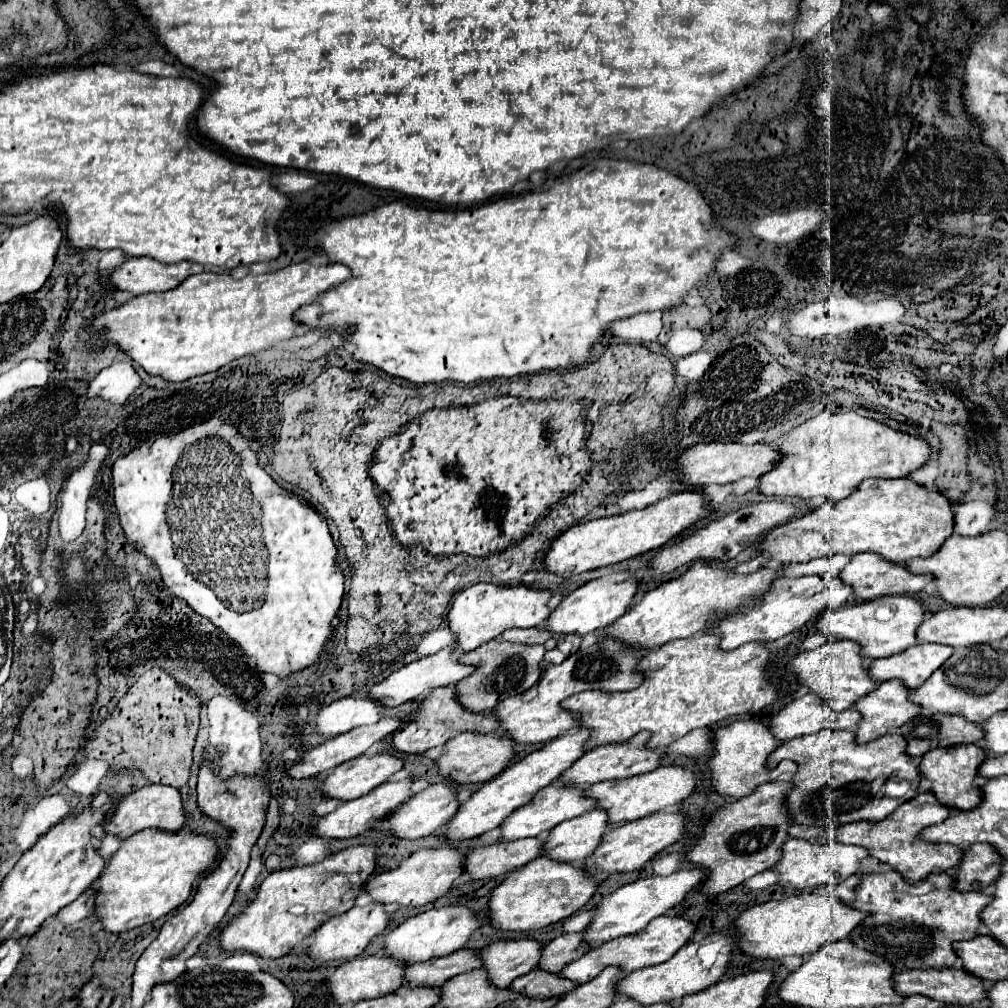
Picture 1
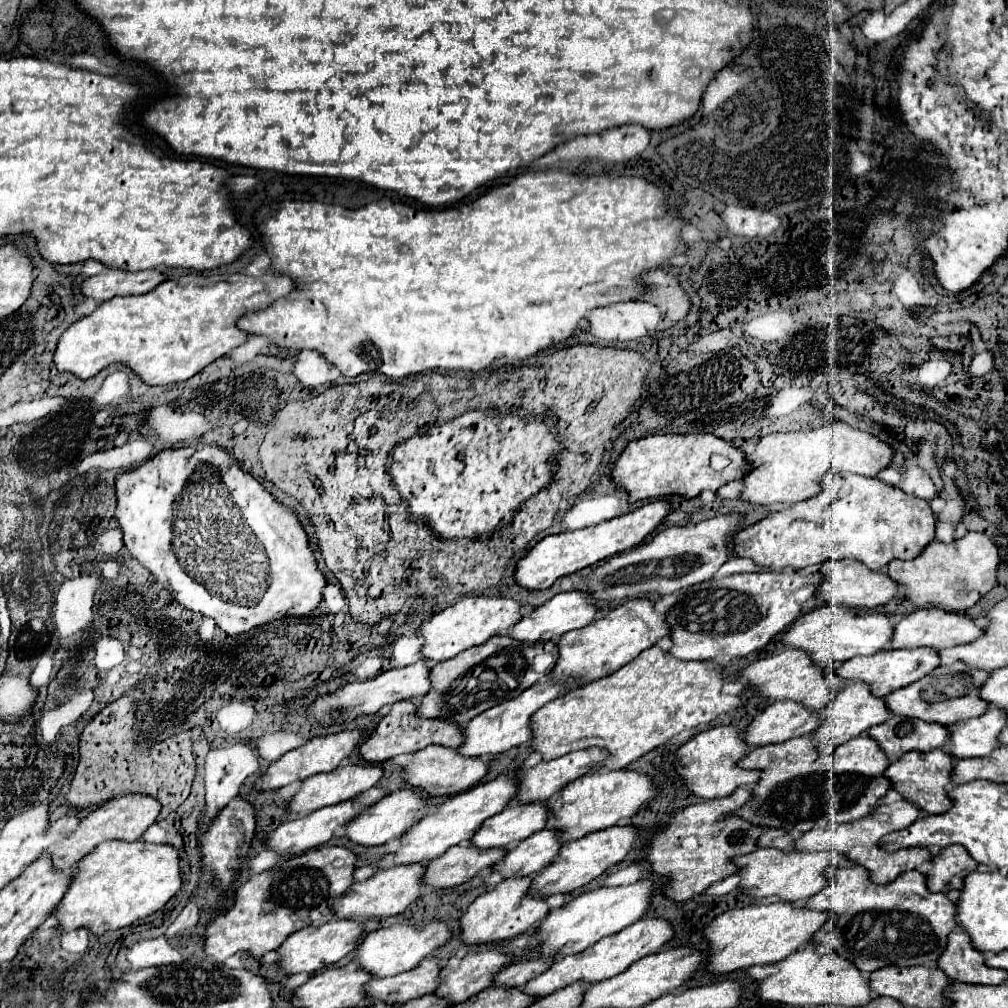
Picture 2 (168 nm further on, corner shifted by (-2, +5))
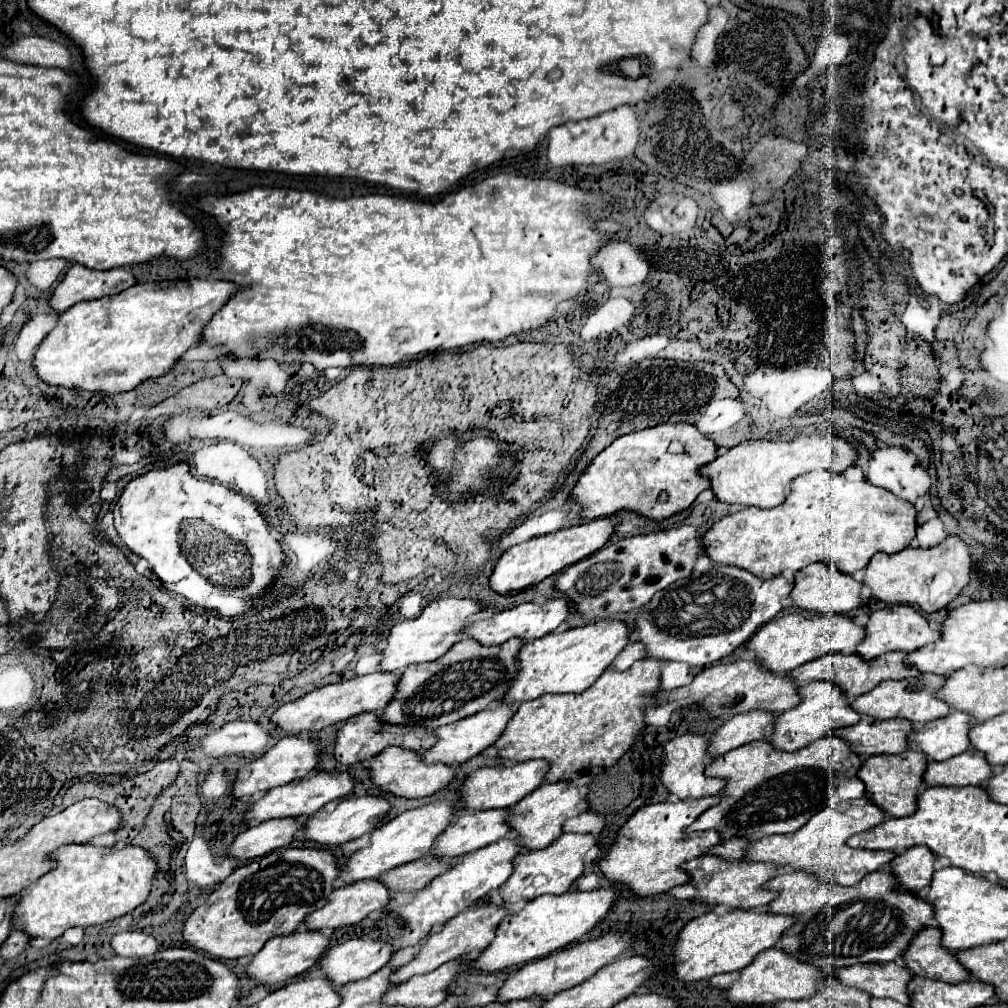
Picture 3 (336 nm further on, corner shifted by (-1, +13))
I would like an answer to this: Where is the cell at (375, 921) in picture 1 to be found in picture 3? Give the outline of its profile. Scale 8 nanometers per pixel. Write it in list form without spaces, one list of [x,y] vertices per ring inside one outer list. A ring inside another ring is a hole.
[[[298,930],[298,932],[292,932],[288,936],[274,936],[254,956],[254,960],[248,966],[248,974],[252,978],[256,978],[264,986],[282,984],[288,978],[300,976],[300,974],[308,972],[310,968],[314,968],[318,964],[318,960],[322,958],[322,954],[326,954],[326,950],[330,948],[330,942],[332,942],[332,936],[330,936],[328,930],[326,932],[320,932],[320,930]]]

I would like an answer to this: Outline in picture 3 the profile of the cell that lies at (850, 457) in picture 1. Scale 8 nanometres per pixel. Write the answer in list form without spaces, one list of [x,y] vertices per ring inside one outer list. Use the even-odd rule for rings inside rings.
[[[830,432],[812,434],[794,440],[744,440],[742,444],[730,448],[726,454],[718,456],[714,462],[702,468],[712,480],[712,490],[716,498],[726,504],[748,504],[758,508],[774,508],[786,500],[786,492],[792,480],[804,472],[818,468],[830,468],[834,472],[844,472],[858,460],[858,450],[846,438],[838,438]]]

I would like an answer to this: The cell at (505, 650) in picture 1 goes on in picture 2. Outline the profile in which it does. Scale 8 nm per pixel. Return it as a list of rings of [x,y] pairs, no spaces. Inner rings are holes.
[[[493,636],[481,646],[473,646],[459,652],[451,660],[431,666],[431,690],[419,700],[417,714],[421,718],[443,718],[463,726],[477,714],[519,696],[523,690],[531,688],[535,682],[545,680],[557,660],[557,650],[553,642],[525,644],[515,642],[507,636]]]

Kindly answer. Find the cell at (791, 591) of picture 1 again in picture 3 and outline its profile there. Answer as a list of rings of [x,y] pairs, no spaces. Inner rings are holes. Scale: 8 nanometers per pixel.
[[[716,564],[708,572],[690,574],[678,582],[672,582],[666,590],[658,592],[638,614],[636,618],[636,638],[646,644],[646,654],[662,660],[688,662],[692,666],[710,666],[720,658],[730,656],[738,646],[746,644],[766,622],[776,618],[782,612],[782,600],[790,596],[794,582],[784,576],[758,578],[748,570]]]

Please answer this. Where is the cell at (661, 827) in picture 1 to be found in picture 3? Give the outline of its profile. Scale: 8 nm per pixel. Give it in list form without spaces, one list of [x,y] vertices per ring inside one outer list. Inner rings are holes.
[[[564,834],[558,838],[558,842],[552,842],[550,846],[542,850],[532,850],[522,854],[518,858],[518,870],[506,880],[506,884],[500,888],[500,896],[506,905],[520,900],[530,902],[540,894],[562,894],[566,892],[584,872],[584,854],[588,848],[596,846],[598,838],[594,834]]]

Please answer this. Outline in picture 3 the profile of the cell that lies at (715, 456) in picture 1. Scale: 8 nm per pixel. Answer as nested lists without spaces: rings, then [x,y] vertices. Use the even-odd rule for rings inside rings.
[[[658,424],[616,438],[590,468],[584,470],[576,488],[574,502],[582,506],[584,518],[604,518],[620,510],[636,510],[650,520],[664,520],[688,508],[702,490],[710,488],[710,478],[700,468],[712,462],[718,446],[698,432],[694,424]],[[670,440],[678,440],[684,450],[670,452]]]

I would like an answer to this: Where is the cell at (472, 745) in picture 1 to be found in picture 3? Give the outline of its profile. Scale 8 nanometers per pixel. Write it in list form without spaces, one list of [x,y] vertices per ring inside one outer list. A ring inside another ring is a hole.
[[[386,748],[380,752],[378,760],[370,764],[370,774],[376,786],[380,786],[386,792],[392,792],[394,796],[404,798],[424,798],[430,796],[442,788],[446,788],[456,778],[458,768],[442,762],[424,762],[422,754],[408,748]]]

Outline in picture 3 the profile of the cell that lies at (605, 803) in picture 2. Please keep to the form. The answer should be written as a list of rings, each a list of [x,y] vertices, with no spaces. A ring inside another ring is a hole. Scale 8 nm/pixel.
[[[558,780],[554,784],[546,782],[540,788],[536,788],[532,794],[522,798],[516,806],[510,808],[508,822],[512,830],[516,830],[518,834],[522,834],[522,838],[526,838],[526,846],[530,846],[530,850],[546,848],[558,836],[564,834],[564,828],[562,828],[564,822],[582,812],[580,810],[582,802],[586,802],[584,794],[580,794],[580,788],[574,786],[570,780]]]

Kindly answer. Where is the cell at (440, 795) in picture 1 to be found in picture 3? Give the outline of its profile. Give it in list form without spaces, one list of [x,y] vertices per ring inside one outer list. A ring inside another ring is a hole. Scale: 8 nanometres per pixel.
[[[360,796],[360,798],[348,798],[336,806],[334,812],[324,812],[320,810],[318,814],[310,816],[306,826],[304,826],[304,838],[306,840],[316,840],[324,846],[338,846],[350,840],[356,840],[364,834],[372,834],[382,822],[388,820],[390,814],[390,802],[384,796]]]

